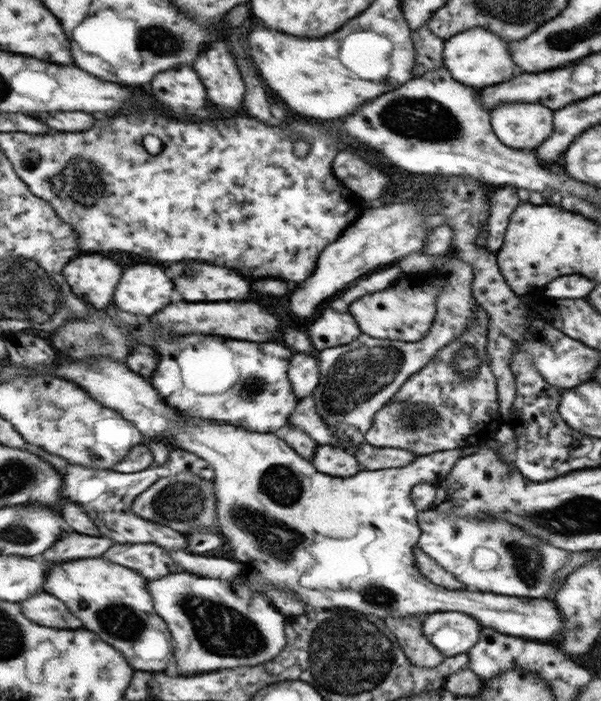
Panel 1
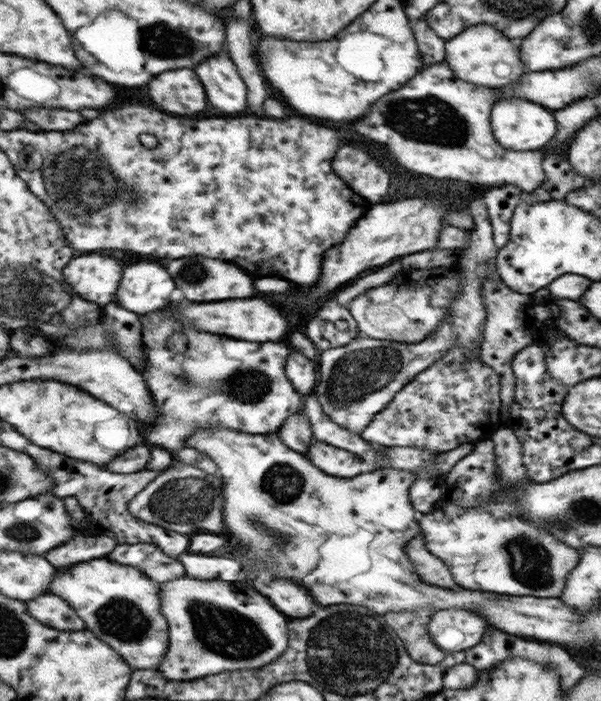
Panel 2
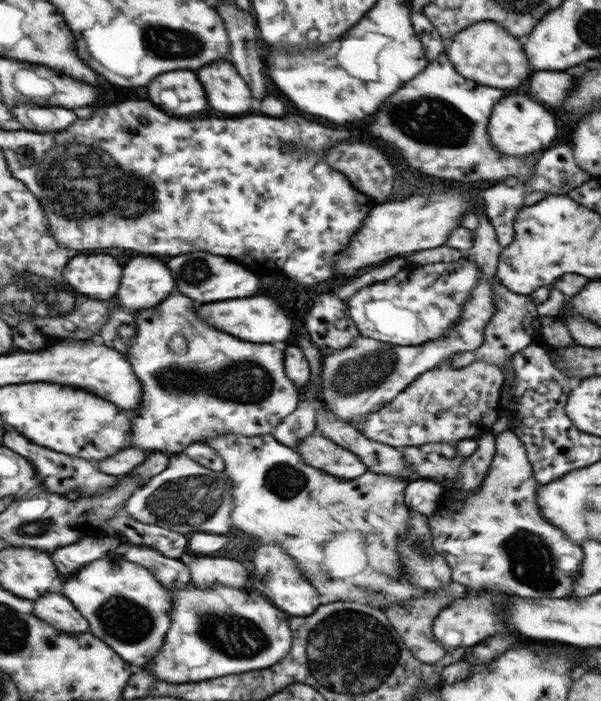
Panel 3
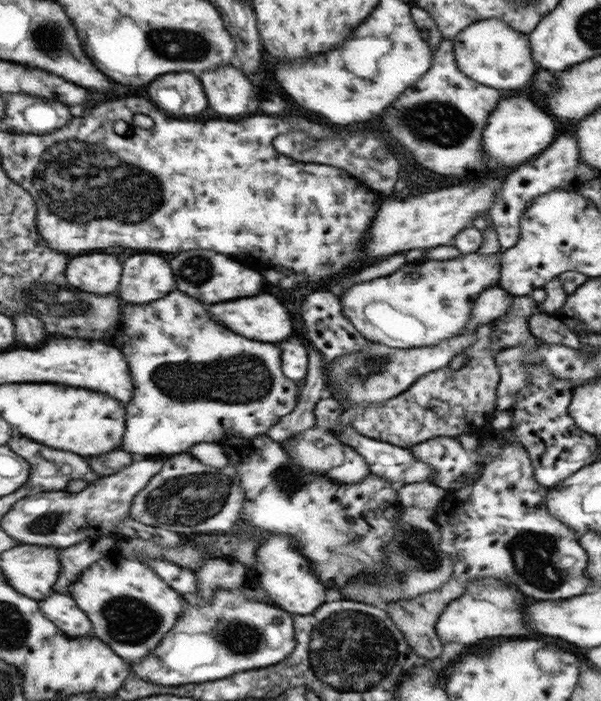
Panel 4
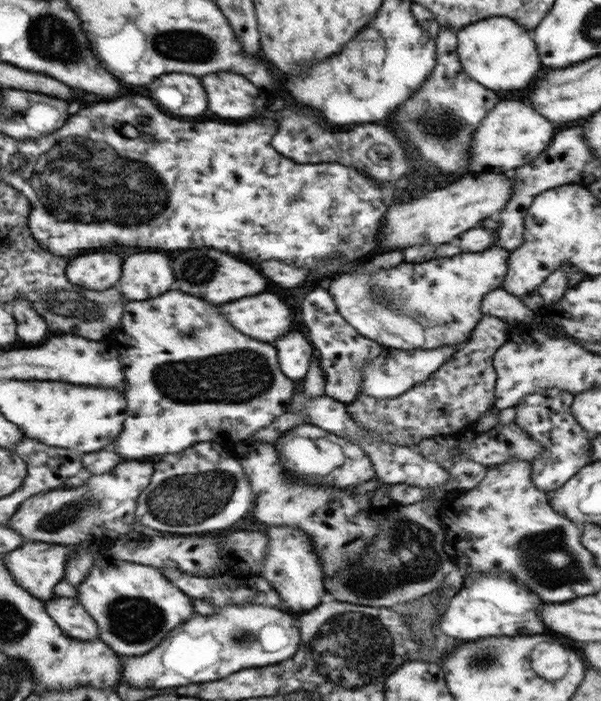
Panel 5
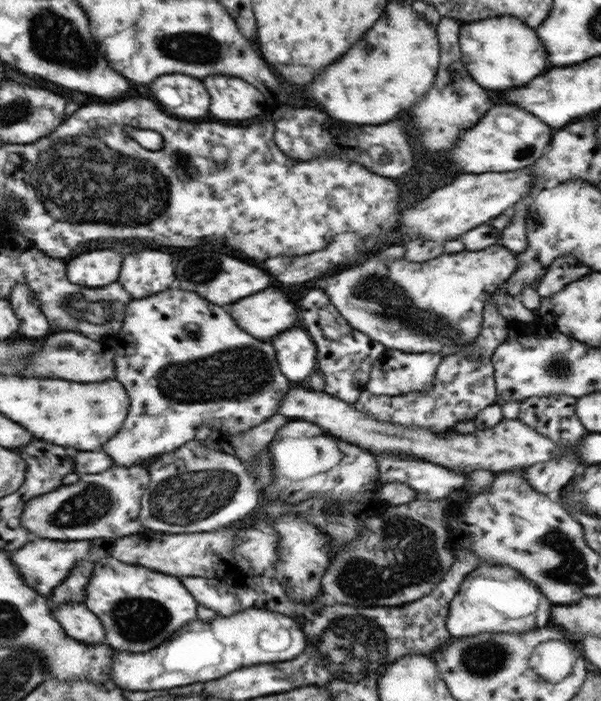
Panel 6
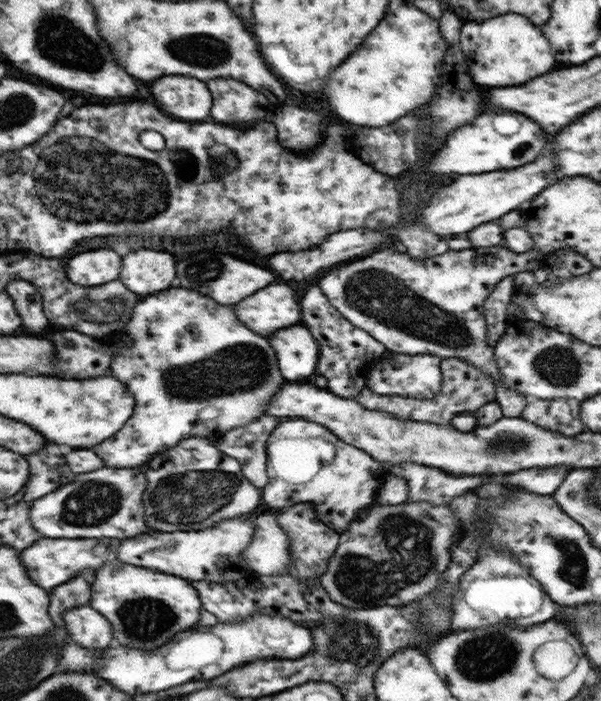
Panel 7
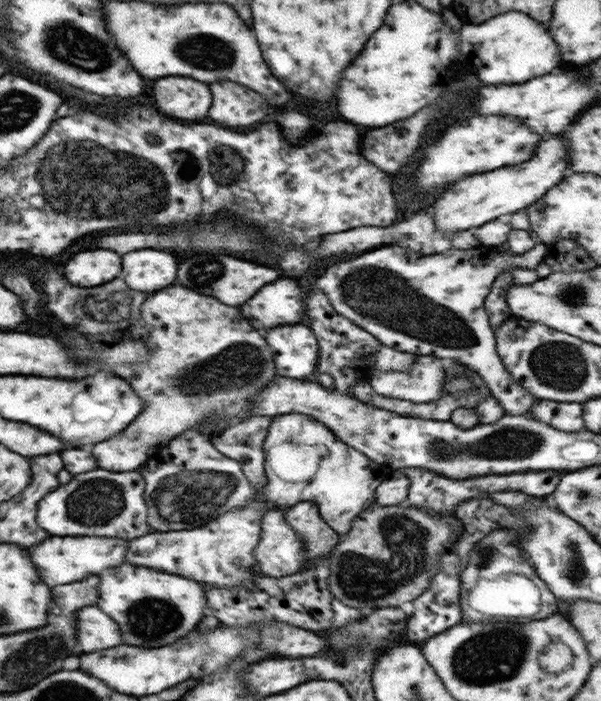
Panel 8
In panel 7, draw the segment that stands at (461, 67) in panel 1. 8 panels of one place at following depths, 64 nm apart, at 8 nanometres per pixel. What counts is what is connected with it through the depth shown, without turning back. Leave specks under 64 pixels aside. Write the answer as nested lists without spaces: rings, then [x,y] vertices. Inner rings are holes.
[[[507,13],[483,22],[465,21],[460,36],[461,50],[469,54],[469,70],[473,70],[473,78],[477,78],[479,86],[517,86],[555,66],[548,39],[541,36],[537,25],[520,14]]]

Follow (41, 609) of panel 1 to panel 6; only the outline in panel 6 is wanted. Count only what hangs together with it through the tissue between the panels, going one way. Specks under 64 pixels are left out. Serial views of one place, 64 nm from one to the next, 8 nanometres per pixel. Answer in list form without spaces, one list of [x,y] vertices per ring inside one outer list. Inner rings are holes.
[[[65,602],[53,614],[71,638],[85,644],[106,643],[104,622],[86,603]]]

